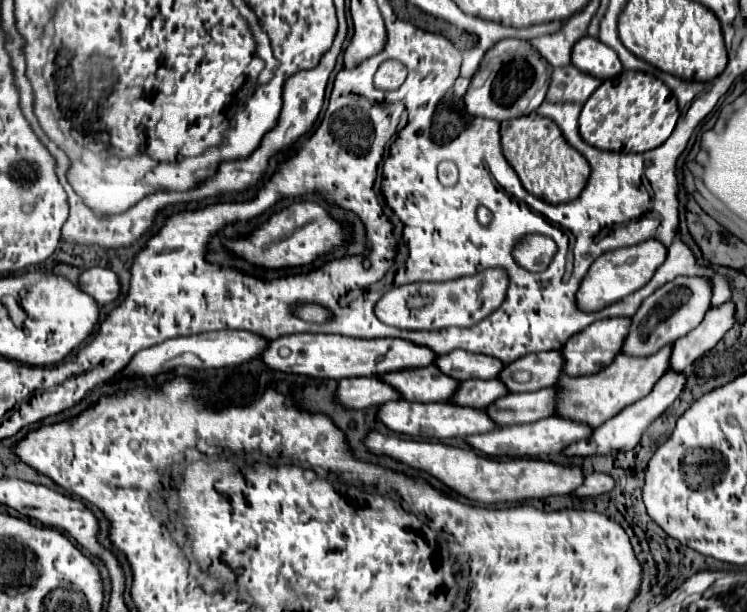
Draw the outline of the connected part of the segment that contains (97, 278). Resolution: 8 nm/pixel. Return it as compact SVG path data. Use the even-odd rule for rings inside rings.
M98 266L88 268L80 274L78 288L90 294L100 306L114 302L120 294L120 284L118 284L116 274L108 268L98 268Z

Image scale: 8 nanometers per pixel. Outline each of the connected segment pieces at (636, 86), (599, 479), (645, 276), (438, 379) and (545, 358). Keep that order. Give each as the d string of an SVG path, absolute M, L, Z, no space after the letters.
M624 70L618 74L618 78L604 80L600 88L590 96L590 102L582 108L580 114L580 136L594 148L602 150L612 150L612 152L646 152L652 150L660 144L666 142L666 138L672 134L676 120L678 120L678 104L674 94L668 90L668 86L654 78L652 74L646 72L636 72L636 70Z
M588 474L572 494L574 496L600 496L614 488L614 480L608 474Z
M646 240L638 246L618 248L602 254L602 258L598 258L594 266L590 266L586 278L582 280L582 286L578 288L578 294L576 294L578 308L586 312L594 312L594 310L600 310L602 306L608 306L612 302L626 298L628 294L632 294L634 290L640 290L646 282L650 282L650 278L654 276L654 272L664 260L666 260L666 248L658 240Z
M436 366L406 368L398 372L380 374L382 382L394 386L402 398L410 402L448 402L458 388L454 378L442 374Z
M558 350L528 354L504 366L498 380L514 392L534 392L554 386L562 374L562 354Z

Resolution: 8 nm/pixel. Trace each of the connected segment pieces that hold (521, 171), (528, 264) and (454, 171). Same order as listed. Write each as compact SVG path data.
M528 114L522 118L514 118L510 122L502 122L502 152L510 166L516 170L522 186L550 204L570 202L580 196L588 178L590 166L588 160L572 148L562 136L560 128L546 116Z
M528 234L524 238L530 238L530 240L526 240L524 244L518 246L516 256L514 256L516 262L524 270L530 270L530 272L546 270L558 250L556 242L548 236L540 236L540 234Z
M450 160L440 162L440 166L438 166L438 176L440 176L440 182L442 182L442 184L452 184L452 182L448 182L448 180L458 178L458 168L456 168L456 164L450 162Z

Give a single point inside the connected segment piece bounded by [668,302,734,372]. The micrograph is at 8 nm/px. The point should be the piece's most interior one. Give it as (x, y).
(718, 321)

